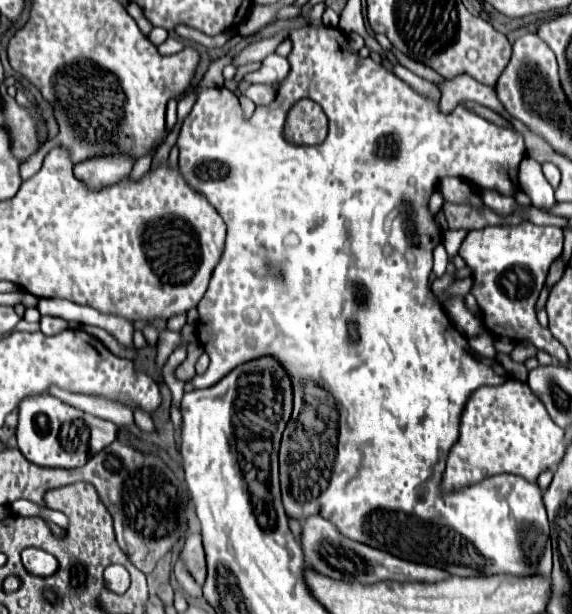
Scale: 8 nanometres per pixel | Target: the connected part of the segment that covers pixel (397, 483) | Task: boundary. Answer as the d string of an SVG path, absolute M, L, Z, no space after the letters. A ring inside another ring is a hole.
M299 28L289 34L289 40L293 44L287 60L289 60L289 74L279 84L277 96L269 106L257 106L253 116L247 118L241 112L239 100L235 94L227 92L227 88L195 88L197 100L191 112L185 116L177 148L179 148L179 172L185 178L185 182L199 194L207 198L207 202L219 212L223 222L227 224L227 238L225 238L225 250L211 274L211 284L199 302L199 326L205 332L205 340L201 342L199 332L199 344L209 354L211 364L203 376L195 376L191 384L195 388L207 388L217 384L223 376L227 376L233 368L251 362L255 358L271 356L275 358L287 372L293 384L293 414L291 420L283 432L281 450L279 450L279 466L281 466L281 492L283 492L283 506L287 516L303 520L307 516L323 516L325 520L331 520L339 532L345 532L347 538L363 542L367 546L385 550L397 558L419 562L435 568L443 568L451 576L493 576L493 574L515 574L515 576L531 576L531 574L551 574L551 540L549 540L549 522L547 512L543 506L543 492L537 484L531 484L515 474L495 475L491 478L477 482L473 486L467 486L463 490L447 492L447 500L443 498L441 482L445 472L445 462L451 446L459 438L459 424L461 424L461 412L465 408L465 402L469 396L481 388L481 386L497 386L503 384L507 378L507 372L503 366L499 366L495 360L485 360L481 356L473 356L467 350L467 338L459 334L449 316L445 314L439 304L435 304L435 298L429 290L429 274L433 268L433 248L435 242L429 236L429 232L437 232L437 242L441 242L441 230L435 224L435 218L427 210L427 202L431 194L435 192L435 186L439 178L455 176L455 174L471 174L473 184L483 190L495 190L503 196L513 196L519 192L519 164L525 156L523 150L523 136L517 130L499 128L481 116L465 110L463 106L457 106L451 114L441 114L439 104L433 100L427 100L419 96L413 88L409 88L403 80L399 80L393 72L387 72L383 66L375 64L371 58L361 58L357 52L351 52L347 34L339 28ZM301 98L311 98L323 108L323 112L329 118L329 136L319 146L295 146L283 140L283 124L287 118L289 106L299 102ZM309 380L315 382L315 392L309 392Z

